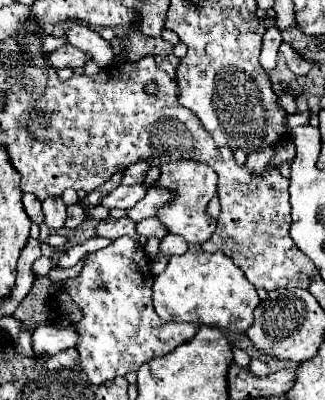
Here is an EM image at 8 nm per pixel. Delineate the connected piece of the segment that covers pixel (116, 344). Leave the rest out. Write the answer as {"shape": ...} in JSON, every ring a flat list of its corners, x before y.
{"shape":[[127,236,113,240,107,248,89,252,83,270,75,278,61,280,63,292,81,308,83,318,73,322,79,334,79,366,93,384,103,384,127,372,137,372,141,364,173,352,179,344,193,338,199,324,161,322,153,310,153,276,141,246]]}

